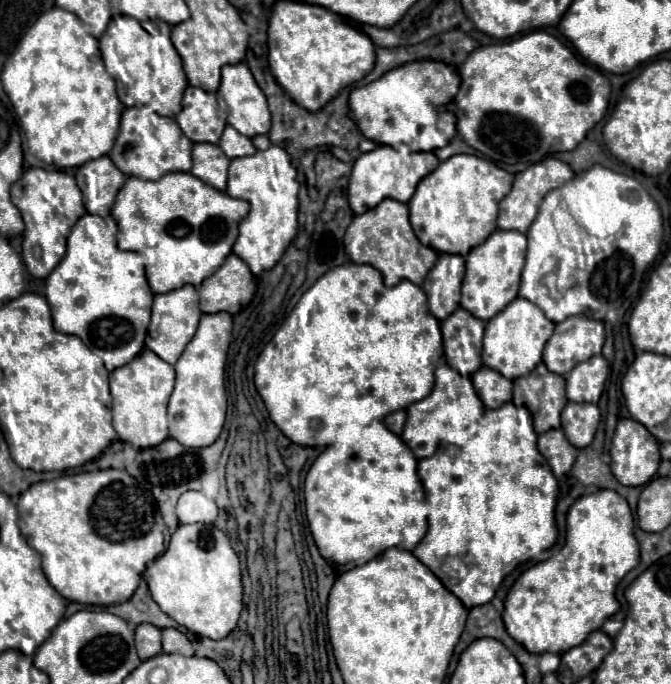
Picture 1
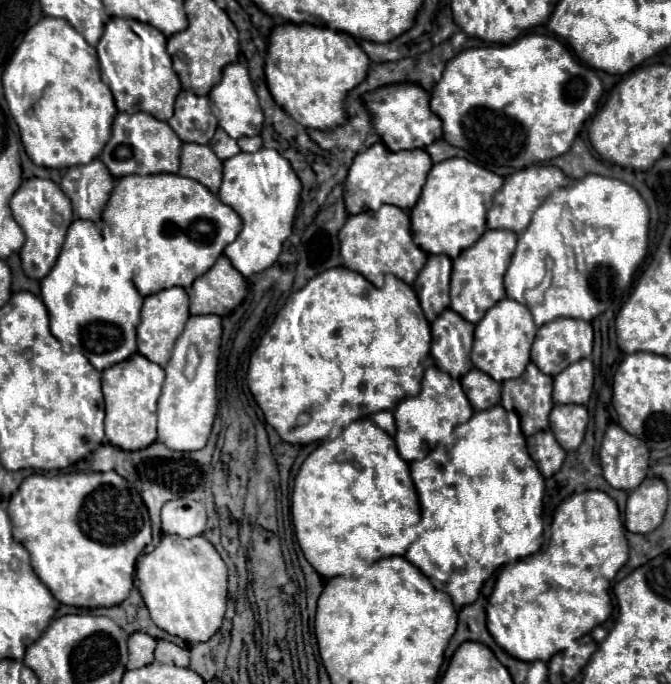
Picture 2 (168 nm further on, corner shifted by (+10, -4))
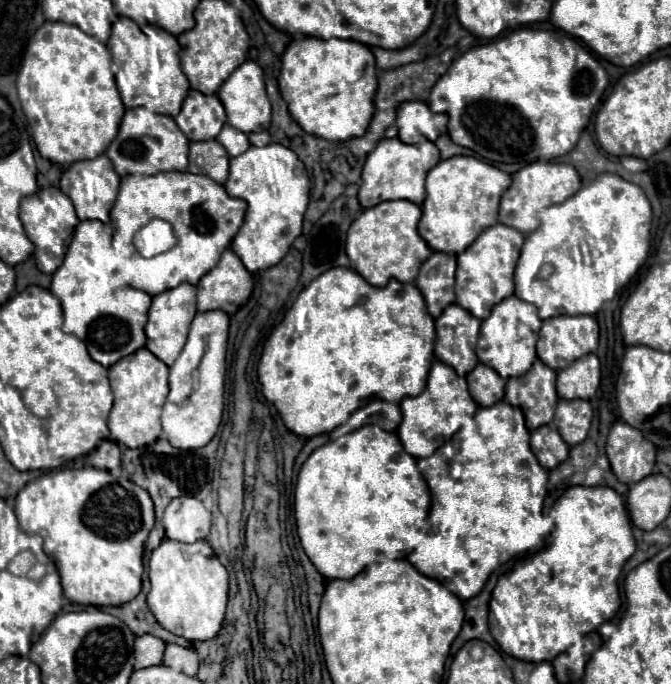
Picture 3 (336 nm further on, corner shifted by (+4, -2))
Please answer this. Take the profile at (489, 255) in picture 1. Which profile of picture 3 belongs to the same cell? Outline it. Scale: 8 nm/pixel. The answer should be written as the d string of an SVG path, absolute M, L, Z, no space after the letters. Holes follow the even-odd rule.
M495 224L487 228L467 250L457 256L457 280L455 294L457 304L467 308L475 318L483 320L491 314L491 308L503 298L513 294L513 272L521 254L525 236L505 224Z

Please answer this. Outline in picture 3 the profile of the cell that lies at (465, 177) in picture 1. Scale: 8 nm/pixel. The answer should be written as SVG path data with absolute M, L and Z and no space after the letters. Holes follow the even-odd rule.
M453 156L447 160L441 160L431 172L427 174L427 198L421 204L423 216L419 220L419 234L427 242L431 250L439 250L445 254L459 254L467 244L471 244L479 232L485 228L497 224L497 210L499 210L499 200L503 192L509 188L511 176L475 156Z

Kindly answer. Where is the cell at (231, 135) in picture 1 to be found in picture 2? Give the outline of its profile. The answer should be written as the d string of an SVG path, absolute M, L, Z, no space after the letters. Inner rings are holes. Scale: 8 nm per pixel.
M221 128L215 132L215 136L213 136L213 140L211 140L211 150L213 150L213 152L217 154L217 158L221 158L221 160L227 160L227 158L231 158L231 156L235 156L235 154L241 152L237 140L231 138L231 136L229 136L225 130L221 130Z

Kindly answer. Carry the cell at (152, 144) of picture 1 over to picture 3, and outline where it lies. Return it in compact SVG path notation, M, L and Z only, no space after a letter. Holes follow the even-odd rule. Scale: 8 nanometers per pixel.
M131 108L125 112L117 138L109 144L107 152L115 170L127 174L157 174L167 170L187 170L189 140L183 136L171 116L153 114L147 108Z

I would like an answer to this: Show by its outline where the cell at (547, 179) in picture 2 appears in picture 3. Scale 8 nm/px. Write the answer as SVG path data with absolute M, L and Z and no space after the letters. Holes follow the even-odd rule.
M533 162L513 174L513 184L501 198L499 222L511 226L523 234L533 232L539 226L539 210L559 204L573 196L581 188L581 178L571 164L563 162Z

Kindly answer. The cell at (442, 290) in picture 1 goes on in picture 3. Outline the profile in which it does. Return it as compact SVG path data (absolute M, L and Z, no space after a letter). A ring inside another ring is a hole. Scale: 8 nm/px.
M433 252L423 262L415 284L427 302L429 314L437 318L449 304L455 302L455 256L445 252Z

